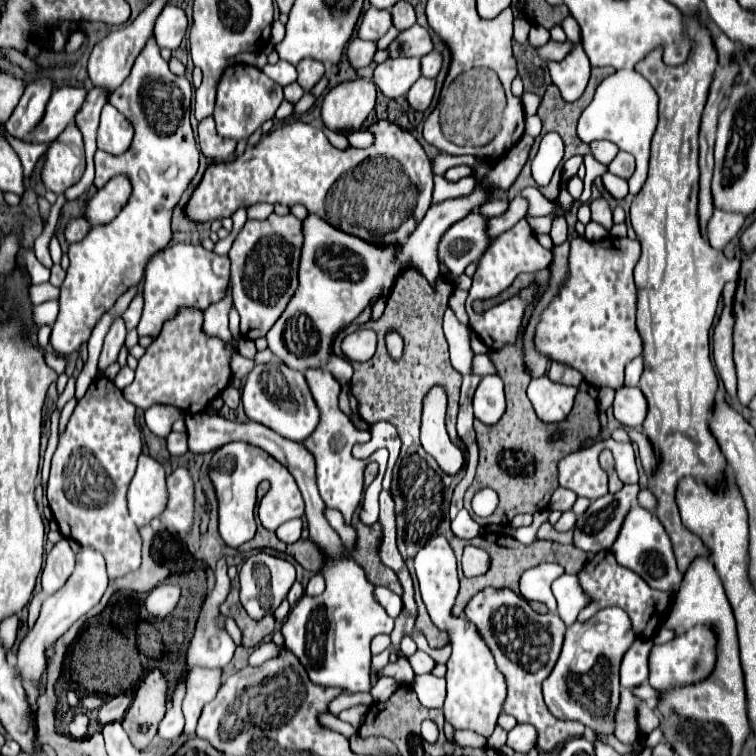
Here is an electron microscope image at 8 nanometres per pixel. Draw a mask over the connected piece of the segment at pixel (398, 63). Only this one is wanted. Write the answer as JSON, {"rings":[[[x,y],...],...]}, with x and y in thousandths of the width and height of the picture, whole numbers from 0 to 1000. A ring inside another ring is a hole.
{"rings":[[[513,77],[495,93],[495,111],[513,130],[537,127],[556,103],[556,77]]]}

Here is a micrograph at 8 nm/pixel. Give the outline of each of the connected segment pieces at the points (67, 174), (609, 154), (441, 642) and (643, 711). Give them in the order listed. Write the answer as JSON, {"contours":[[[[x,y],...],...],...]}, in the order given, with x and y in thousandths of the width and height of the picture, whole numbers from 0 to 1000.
{"contours":[[[[95,161],[90,169],[63,193],[56,217],[56,241],[61,251],[82,257],[98,246],[114,225],[111,188],[106,169]]],[[[786,185],[786,188],[780,190],[780,196],[783,196],[783,204],[786,204],[796,217],[807,217],[810,209],[817,204],[815,190],[810,190],[807,185]]],[[[553,812],[553,820],[550,820],[553,831],[561,836],[569,857],[587,857],[593,852],[593,839],[590,836],[582,836],[571,823],[569,823],[569,815],[566,812]]],[[[847,929],[847,934],[844,934],[844,955],[847,955],[847,971],[849,974],[860,971],[870,960],[870,947],[865,944],[865,939],[860,939],[854,934],[854,929]]]]}

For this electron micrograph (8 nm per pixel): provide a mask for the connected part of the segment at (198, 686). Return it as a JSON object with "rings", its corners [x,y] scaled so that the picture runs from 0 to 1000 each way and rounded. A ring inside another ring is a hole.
{"rings":[[[254,884],[249,889],[246,921],[241,929],[241,942],[246,950],[243,974],[254,974],[259,968],[259,958],[270,931],[280,929],[294,907],[294,886],[275,886],[275,884]]]}

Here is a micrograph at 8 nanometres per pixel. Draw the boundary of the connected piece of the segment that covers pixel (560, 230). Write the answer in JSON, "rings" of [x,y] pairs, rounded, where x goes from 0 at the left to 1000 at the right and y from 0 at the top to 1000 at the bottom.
{"rings":[[[735,288],[730,294],[728,312],[733,317],[733,325],[741,325],[741,323],[746,323],[751,317],[751,302],[749,302],[749,291],[746,288]]]}

